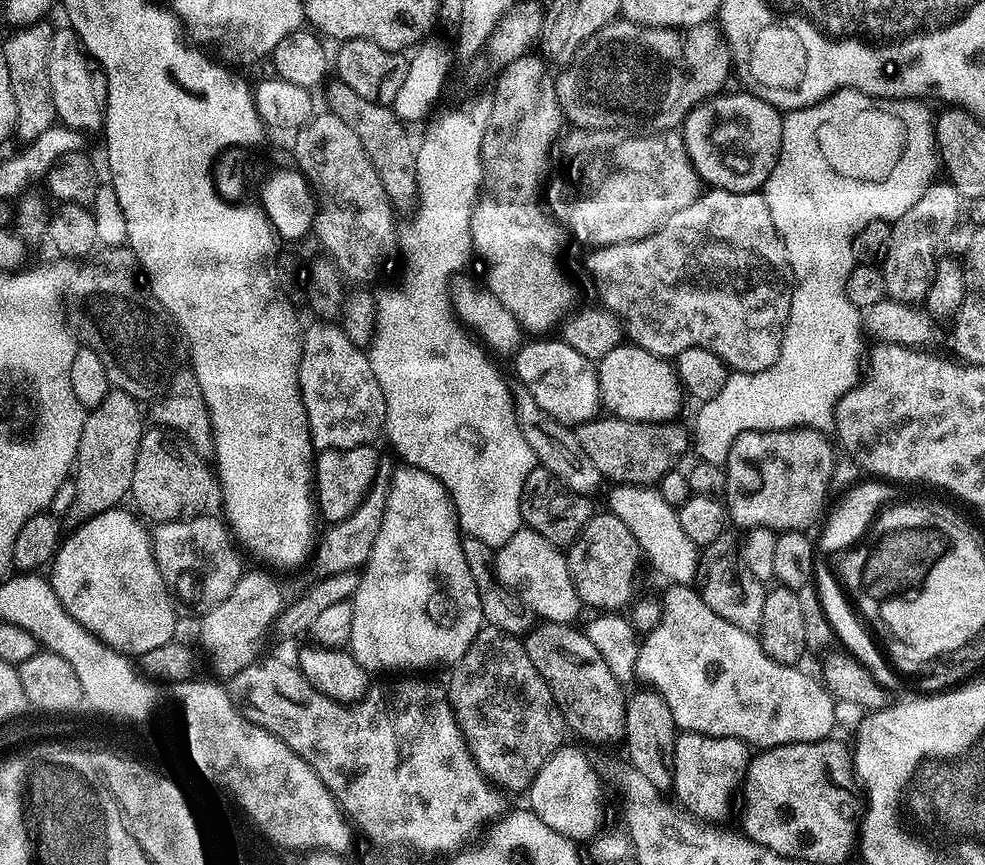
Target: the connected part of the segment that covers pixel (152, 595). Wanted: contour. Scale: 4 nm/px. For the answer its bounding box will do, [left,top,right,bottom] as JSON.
[50,506,176,658]

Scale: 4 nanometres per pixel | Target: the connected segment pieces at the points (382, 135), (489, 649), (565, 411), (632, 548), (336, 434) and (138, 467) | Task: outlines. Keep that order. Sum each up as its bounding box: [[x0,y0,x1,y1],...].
[[327,78,417,209],[446,626,566,793],[514,338,602,426],[566,510,642,610],[298,322,386,453],[130,426,213,524]]

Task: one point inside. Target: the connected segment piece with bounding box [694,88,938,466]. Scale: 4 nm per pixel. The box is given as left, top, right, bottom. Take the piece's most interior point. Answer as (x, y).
(850, 159)

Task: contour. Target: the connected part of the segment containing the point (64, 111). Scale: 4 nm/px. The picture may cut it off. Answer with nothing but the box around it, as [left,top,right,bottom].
[48,27,104,133]

